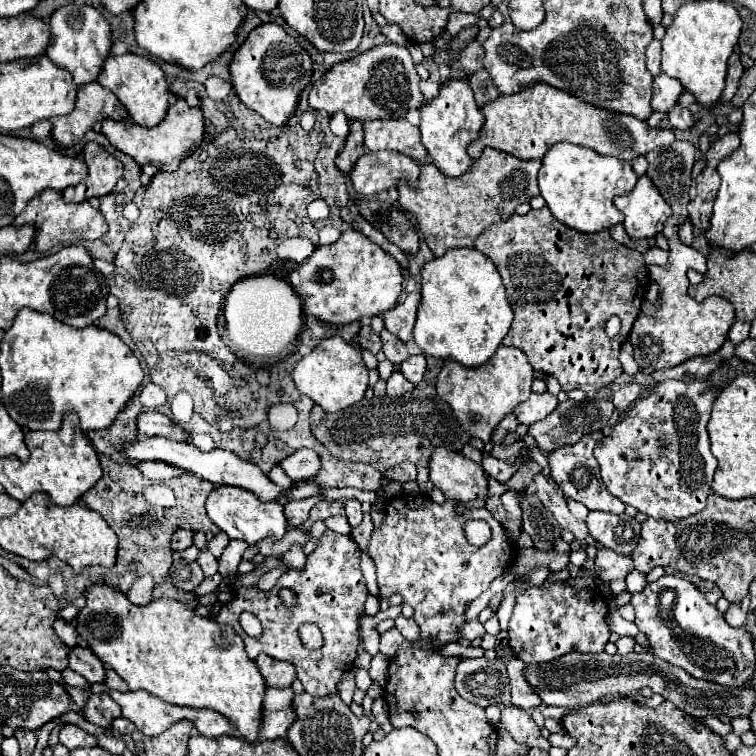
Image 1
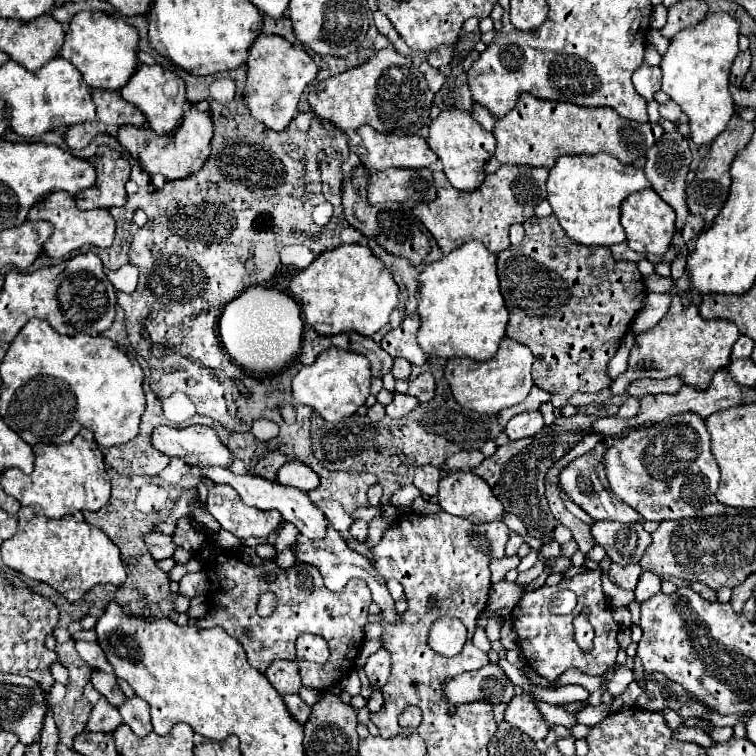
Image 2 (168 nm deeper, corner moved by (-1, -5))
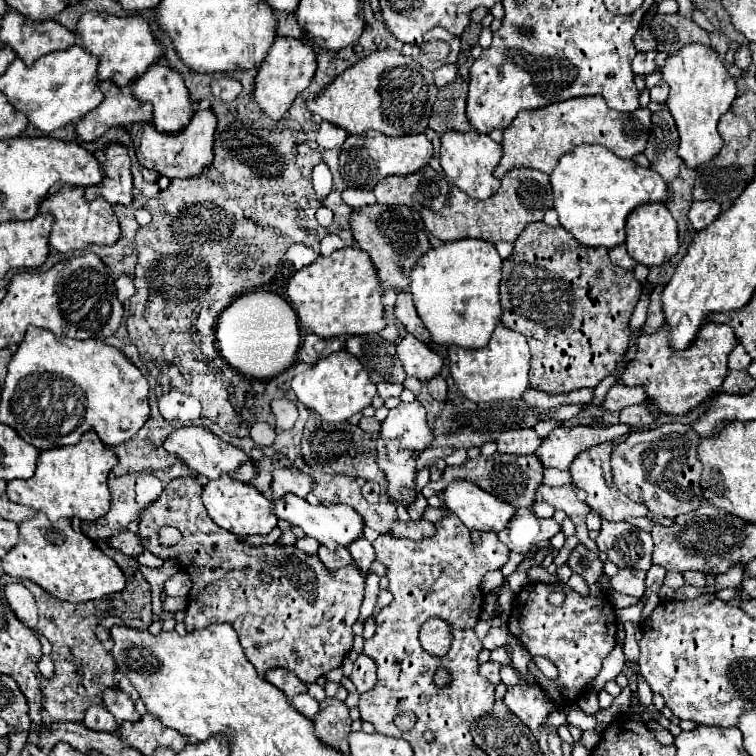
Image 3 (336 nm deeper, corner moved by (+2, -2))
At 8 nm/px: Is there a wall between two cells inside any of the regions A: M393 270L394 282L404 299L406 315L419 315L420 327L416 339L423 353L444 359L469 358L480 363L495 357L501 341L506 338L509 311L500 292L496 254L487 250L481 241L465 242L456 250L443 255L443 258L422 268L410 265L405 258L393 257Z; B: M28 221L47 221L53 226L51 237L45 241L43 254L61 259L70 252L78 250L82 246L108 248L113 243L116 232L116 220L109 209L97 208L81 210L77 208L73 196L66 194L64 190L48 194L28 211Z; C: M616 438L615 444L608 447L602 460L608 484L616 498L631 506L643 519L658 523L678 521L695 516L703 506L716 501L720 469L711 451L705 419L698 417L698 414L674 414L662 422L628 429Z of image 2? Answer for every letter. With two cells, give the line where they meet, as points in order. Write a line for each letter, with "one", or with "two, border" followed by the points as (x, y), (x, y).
A: two, border (421, 268), (417, 276), (416, 313)
B: one
C: one

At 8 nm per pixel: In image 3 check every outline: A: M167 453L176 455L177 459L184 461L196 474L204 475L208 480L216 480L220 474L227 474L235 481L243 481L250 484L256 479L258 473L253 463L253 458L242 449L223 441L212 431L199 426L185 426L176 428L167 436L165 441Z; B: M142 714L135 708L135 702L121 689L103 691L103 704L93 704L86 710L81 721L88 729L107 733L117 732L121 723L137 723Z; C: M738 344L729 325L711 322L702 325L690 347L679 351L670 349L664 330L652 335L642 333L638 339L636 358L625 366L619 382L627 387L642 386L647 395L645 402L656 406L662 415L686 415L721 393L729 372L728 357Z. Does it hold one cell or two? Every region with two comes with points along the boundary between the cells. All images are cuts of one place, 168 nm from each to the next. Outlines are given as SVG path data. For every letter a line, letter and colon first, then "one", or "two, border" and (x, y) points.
A: one
B: two, border (103, 703), (111, 715), (118, 726)
C: one

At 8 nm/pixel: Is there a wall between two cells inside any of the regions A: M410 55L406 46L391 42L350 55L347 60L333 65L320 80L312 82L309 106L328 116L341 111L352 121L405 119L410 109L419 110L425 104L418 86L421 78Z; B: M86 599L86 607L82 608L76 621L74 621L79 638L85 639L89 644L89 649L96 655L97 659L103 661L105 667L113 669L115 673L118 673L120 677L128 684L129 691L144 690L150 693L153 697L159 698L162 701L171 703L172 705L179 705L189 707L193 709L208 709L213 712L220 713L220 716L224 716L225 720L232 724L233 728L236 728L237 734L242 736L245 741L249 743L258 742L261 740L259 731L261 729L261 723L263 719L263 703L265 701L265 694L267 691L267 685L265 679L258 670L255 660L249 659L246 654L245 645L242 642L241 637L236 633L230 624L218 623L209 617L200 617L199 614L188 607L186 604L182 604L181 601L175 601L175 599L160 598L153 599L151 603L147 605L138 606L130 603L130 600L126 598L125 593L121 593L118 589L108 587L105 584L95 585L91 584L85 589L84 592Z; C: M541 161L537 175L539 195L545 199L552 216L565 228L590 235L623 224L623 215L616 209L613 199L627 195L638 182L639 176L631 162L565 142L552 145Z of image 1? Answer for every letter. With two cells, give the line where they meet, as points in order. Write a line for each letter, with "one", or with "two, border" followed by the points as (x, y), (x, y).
A: one
B: one
C: one

